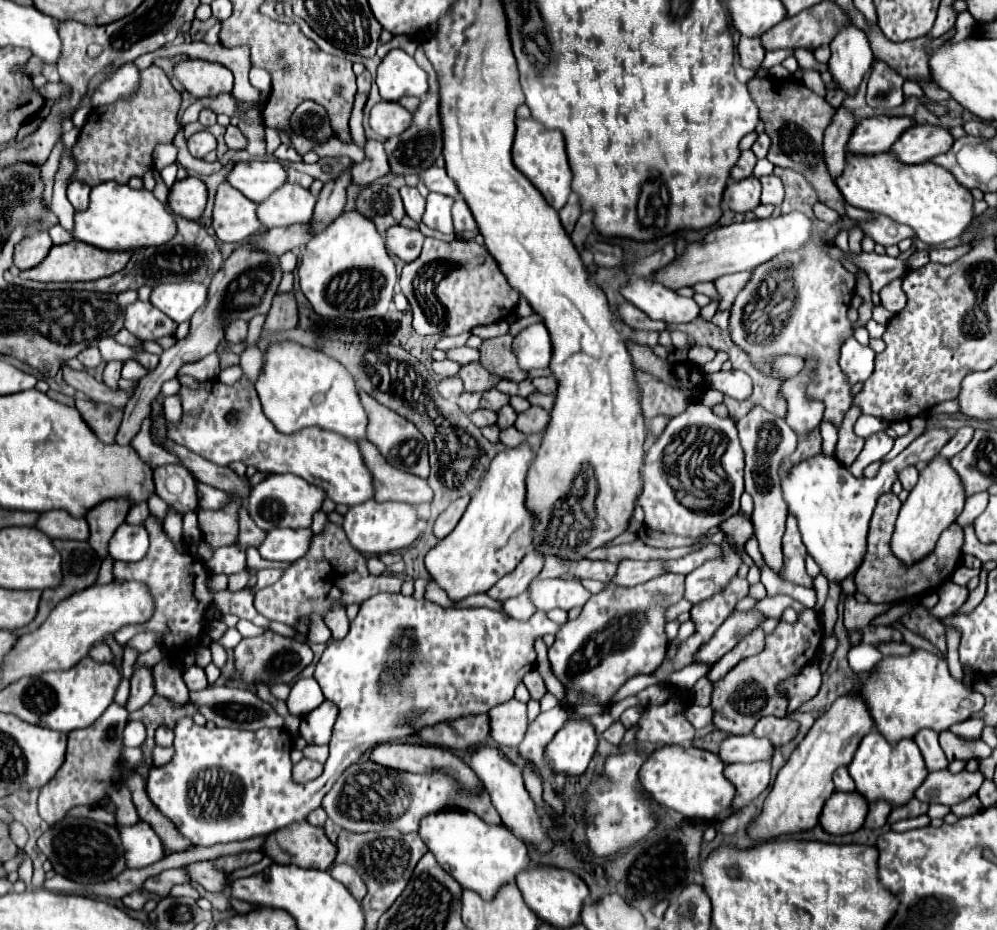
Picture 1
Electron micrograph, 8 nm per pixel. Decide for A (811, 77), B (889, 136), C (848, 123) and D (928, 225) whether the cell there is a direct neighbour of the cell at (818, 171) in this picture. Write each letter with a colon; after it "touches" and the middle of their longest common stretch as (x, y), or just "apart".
A: touches (812, 90)
B: apart
C: touches (822, 148)
D: touches (840, 191)

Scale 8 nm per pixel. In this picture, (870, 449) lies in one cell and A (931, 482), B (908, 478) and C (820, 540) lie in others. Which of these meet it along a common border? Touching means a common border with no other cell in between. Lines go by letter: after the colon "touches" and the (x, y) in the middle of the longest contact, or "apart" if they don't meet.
A: apart
B: apart
C: touches (853, 474)

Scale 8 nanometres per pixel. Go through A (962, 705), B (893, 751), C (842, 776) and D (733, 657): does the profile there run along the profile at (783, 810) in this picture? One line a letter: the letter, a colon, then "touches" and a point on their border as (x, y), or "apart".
A: touches (865, 707)
B: touches (858, 747)
C: touches (832, 775)
D: apart

